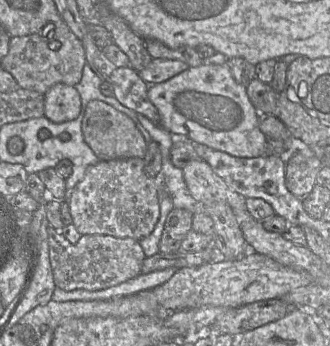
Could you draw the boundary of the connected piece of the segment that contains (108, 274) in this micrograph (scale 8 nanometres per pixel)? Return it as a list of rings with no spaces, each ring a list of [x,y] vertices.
[[[48,226],[49,257],[55,286],[72,291],[98,291],[117,286],[141,274],[146,255],[139,242],[132,238],[109,235],[81,235],[76,244],[70,243],[61,232]]]

